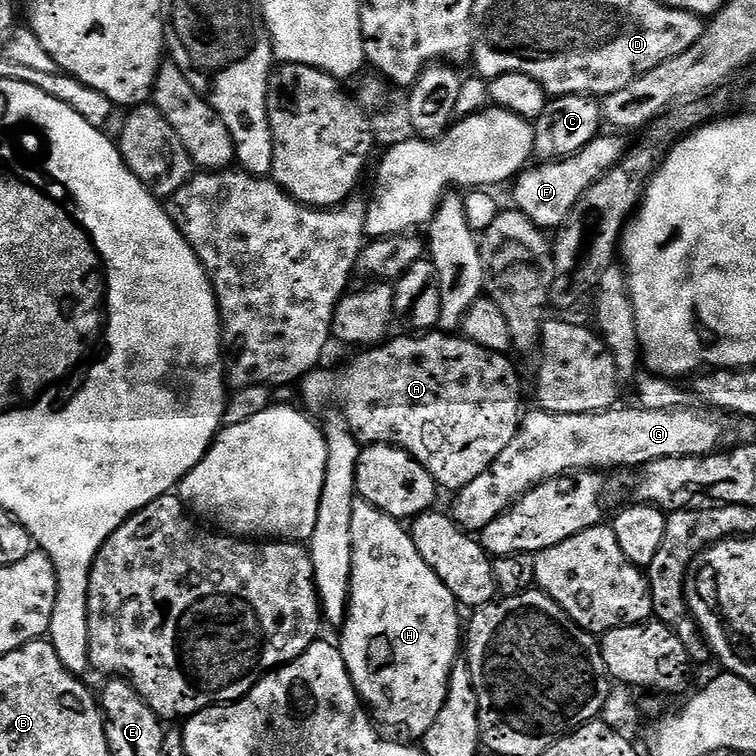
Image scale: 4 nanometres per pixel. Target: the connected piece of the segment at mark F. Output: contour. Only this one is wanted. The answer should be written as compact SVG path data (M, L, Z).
M601 134L591 140L582 151L572 156L565 156L562 160L537 163L535 165L537 168L525 167L512 184L515 209L526 214L540 228L559 229L588 188L603 178L620 161L625 151L626 144L623 144L618 137Z

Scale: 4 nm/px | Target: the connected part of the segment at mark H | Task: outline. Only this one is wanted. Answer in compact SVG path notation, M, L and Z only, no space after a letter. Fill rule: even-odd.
M357 499L354 506L354 518L350 518L350 538L352 539L352 585L348 595L348 615L345 616L342 625L344 633L341 634L340 640L338 639L338 647L342 658L346 662L346 670L354 682L357 696L377 717L380 715L386 723L413 732L416 738L423 737L424 733L434 726L434 722L442 710L442 702L446 702L450 670L456 665L456 661L462 652L461 609L458 607L456 599L450 594L450 590L446 590L442 578L438 578L438 574L434 574L434 570L430 570L430 566L426 566L426 562L422 562L422 554L418 554L418 550L414 546L411 531L401 521L396 520L393 516L386 515L374 506L370 506L370 502Z

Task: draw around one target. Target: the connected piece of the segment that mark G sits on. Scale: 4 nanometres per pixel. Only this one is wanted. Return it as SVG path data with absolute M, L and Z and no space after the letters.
M613 406L590 414L558 414L525 411L520 429L510 438L510 446L494 458L485 472L470 486L455 493L450 515L465 532L479 534L494 518L508 511L531 488L545 480L556 480L577 470L636 468L653 464L658 458L710 456L721 447L724 432L712 416L692 408L620 408Z

